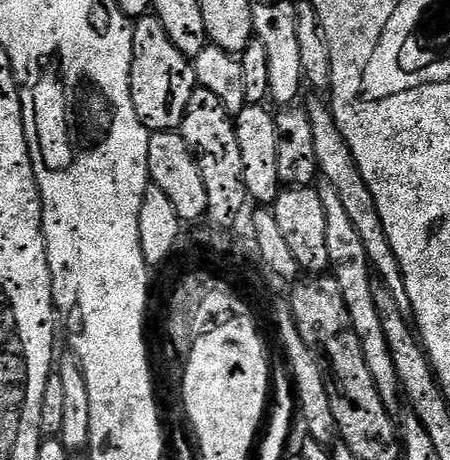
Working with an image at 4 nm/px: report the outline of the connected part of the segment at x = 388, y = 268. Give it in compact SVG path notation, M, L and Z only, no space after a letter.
M314 95L310 102L304 105L308 115L308 123L312 123L312 143L316 147L316 159L318 160L318 172L327 184L336 187L336 195L344 203L348 210L348 216L352 219L352 227L360 235L364 242L364 251L368 251L371 270L381 279L388 290L395 296L396 303L402 310L409 310L410 300L408 291L404 287L404 275L400 271L400 263L392 251L392 243L388 243L388 235L384 231L384 223L380 219L380 211L376 207L376 199L372 199L372 191L368 191L368 183L364 183L364 175L352 155L352 147L348 147L348 139L340 131L340 127L334 118L334 111L321 96Z

